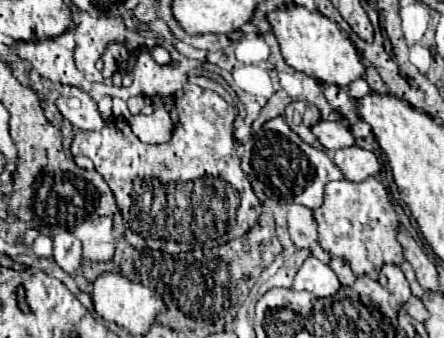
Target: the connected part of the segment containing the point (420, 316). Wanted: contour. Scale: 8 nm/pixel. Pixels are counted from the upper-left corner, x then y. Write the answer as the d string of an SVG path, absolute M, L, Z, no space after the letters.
M410 296L410 298L408 298L408 302L406 302L402 308L404 308L404 312L406 312L408 316L412 316L412 318L414 318L414 320L418 320L418 322L424 322L424 320L428 318L426 308L422 306L422 300L420 300L420 298L416 298L416 296Z

